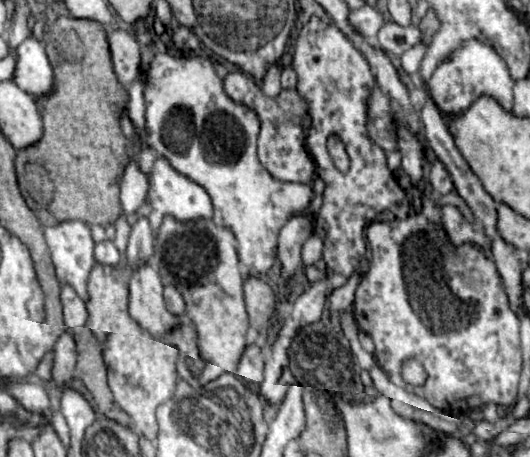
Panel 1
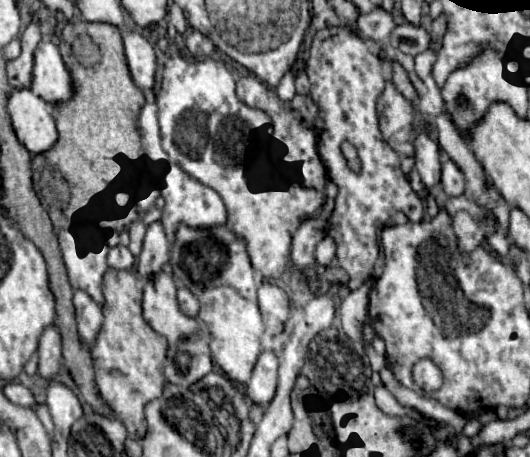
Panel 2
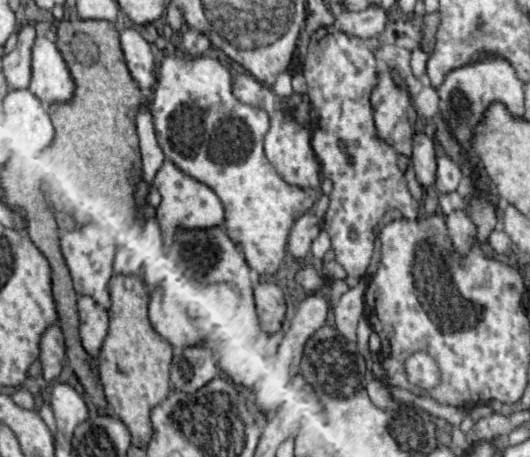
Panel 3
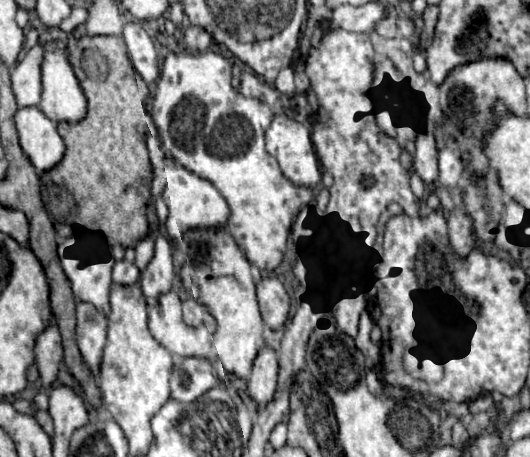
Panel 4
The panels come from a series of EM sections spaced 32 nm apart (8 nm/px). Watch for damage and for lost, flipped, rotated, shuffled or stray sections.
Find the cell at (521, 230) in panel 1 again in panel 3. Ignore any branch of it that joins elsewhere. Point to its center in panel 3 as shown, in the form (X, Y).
(529, 237)

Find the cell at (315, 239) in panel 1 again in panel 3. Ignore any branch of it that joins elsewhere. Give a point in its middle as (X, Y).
(323, 243)

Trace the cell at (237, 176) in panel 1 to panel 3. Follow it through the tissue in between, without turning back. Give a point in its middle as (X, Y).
(214, 138)

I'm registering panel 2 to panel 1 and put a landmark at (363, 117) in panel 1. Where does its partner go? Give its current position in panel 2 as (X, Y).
(376, 120)

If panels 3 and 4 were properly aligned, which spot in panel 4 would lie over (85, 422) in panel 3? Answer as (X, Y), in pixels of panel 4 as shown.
(84, 428)

